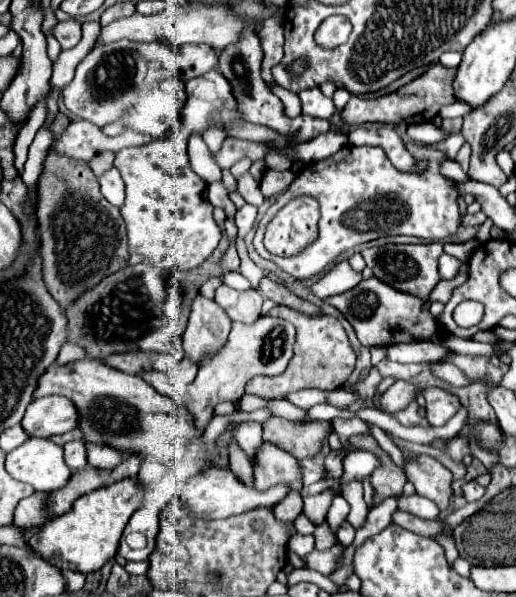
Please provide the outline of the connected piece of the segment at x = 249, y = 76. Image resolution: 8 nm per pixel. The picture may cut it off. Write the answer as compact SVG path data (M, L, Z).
M248 21L248 29L244 31L240 43L228 45L220 53L220 59L218 59L218 69L232 83L234 97L238 99L238 109L240 109L242 117L246 117L246 121L266 125L266 127L270 127L270 129L274 129L278 133L294 133L296 135L294 143L310 141L316 135L320 135L320 133L330 129L328 121L322 121L322 119L316 119L316 117L308 117L308 115L298 115L296 119L288 119L284 115L282 101L270 91L270 87L264 83L264 79L260 75L260 63L262 63L262 47L260 47L260 41L256 37L256 31L254 31L252 23Z

